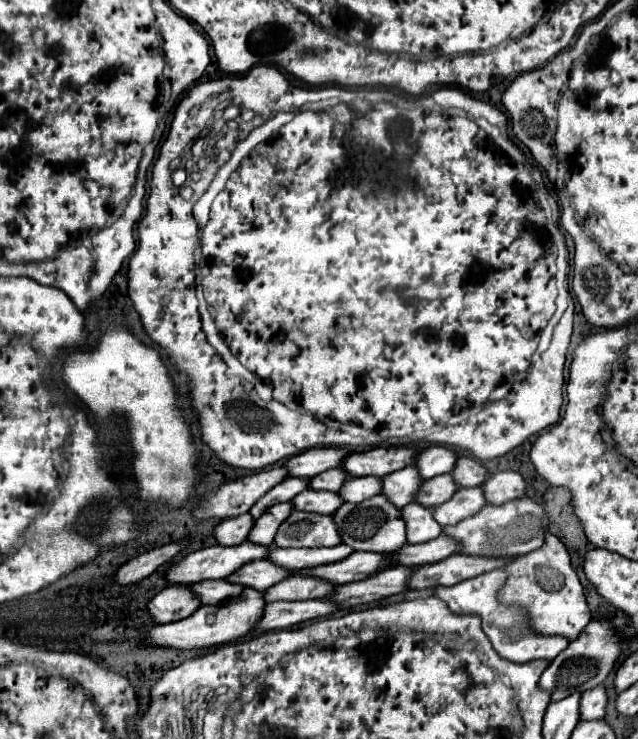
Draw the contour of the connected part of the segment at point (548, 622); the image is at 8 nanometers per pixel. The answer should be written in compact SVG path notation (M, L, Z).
M545 532L545 542L539 550L517 556L507 566L503 566L507 572L505 586L499 590L499 602L503 606L519 606L527 612L531 630L537 634L559 634L567 640L575 640L581 630L589 624L591 612L585 602L583 586L571 568L569 552L565 550L563 542L553 536L551 532Z

